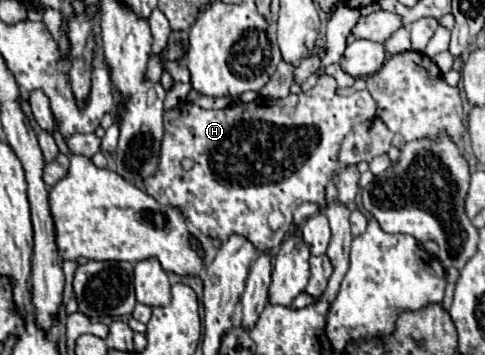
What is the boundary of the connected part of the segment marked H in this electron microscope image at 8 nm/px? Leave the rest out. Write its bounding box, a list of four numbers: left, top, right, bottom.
[144,75,378,251]

